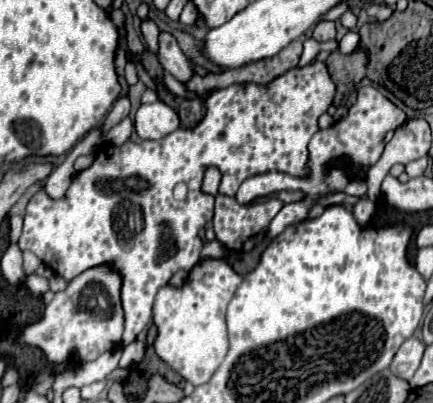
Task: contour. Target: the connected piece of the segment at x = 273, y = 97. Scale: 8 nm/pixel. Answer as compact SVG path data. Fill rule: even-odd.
M314 61L306 67L296 67L284 73L270 85L246 83L214 91L204 102L206 113L200 125L192 129L176 129L158 141L128 141L120 147L102 145L96 161L72 179L72 185L62 199L54 201L44 191L38 191L30 199L18 245L20 249L28 249L38 257L50 259L48 265L66 281L100 263L110 263L116 271L120 271L124 279L122 307L126 315L122 345L128 345L144 327L150 325L156 291L168 283L176 271L190 271L200 261L200 251L204 245L200 239L200 229L214 215L214 195L202 191L204 171L208 167L220 169L222 195L236 195L240 183L256 173L282 171L294 177L308 177L308 141L320 129L318 117L332 105L334 91L336 87L326 65ZM177 189L186 191L186 197L176 199L174 191Z

